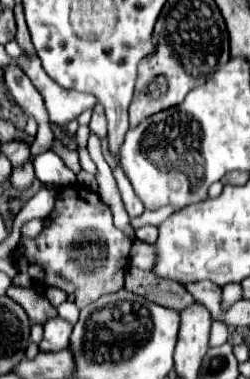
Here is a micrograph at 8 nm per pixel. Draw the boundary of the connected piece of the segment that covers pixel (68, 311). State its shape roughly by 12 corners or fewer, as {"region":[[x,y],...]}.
{"region":[[74,301],[58,305],[58,315],[70,323],[78,321],[80,309]]}

